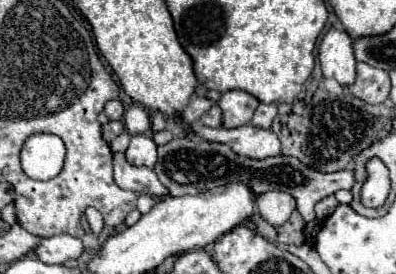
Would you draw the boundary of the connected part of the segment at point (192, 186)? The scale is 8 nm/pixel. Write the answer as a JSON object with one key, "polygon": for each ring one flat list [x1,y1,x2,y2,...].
{"polygon":[[192,135,174,137,170,143,160,145,158,163,156,163,154,171,156,171,158,179,168,187,170,195,174,195,174,197,176,195,198,195,208,189,216,189,216,187,222,187,228,183,238,183,238,181,248,183,256,195,262,195,270,189,290,193,296,199,298,211,302,213,306,223,316,219,314,205,320,199,332,195,338,189,350,189,354,185,354,175,348,169,338,171,338,173,320,173,310,167,304,167,304,163,300,163,298,159,292,159,286,155,276,155,276,157,268,157,268,159,248,159,248,157,240,157,224,143,212,143,212,141,206,141,200,137,192,137]]}

